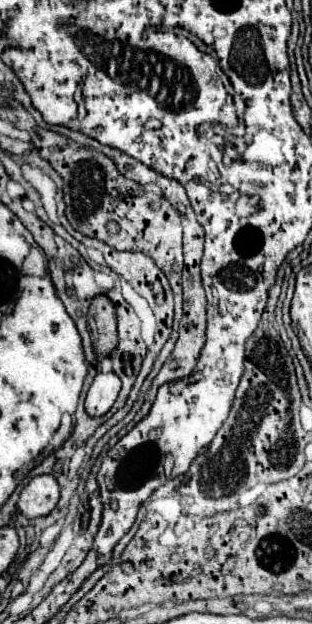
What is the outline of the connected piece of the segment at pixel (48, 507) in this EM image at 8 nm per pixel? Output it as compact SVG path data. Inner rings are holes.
M35 476L23 490L17 502L19 512L25 518L41 518L53 512L59 502L59 484L53 476Z

